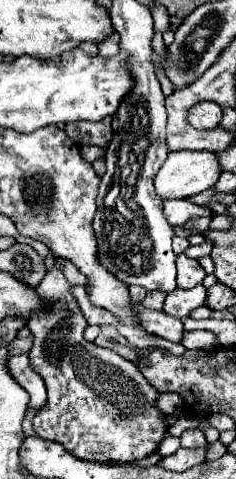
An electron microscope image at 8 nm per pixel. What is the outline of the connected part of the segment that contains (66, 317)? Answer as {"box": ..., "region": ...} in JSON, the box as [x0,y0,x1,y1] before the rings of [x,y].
{"box":[28,264,166,462],"region":[[[54,264],[48,270],[36,292],[40,300],[44,300],[44,306],[28,318],[28,328],[34,334],[34,346],[28,356],[32,368],[42,376],[48,388],[48,400],[32,420],[36,436],[58,442],[76,458],[90,462],[134,462],[152,454],[166,434],[164,414],[154,406],[154,400],[160,394],[148,384],[134,362],[84,338],[88,322],[72,296],[72,284],[66,280],[60,264]]]}

